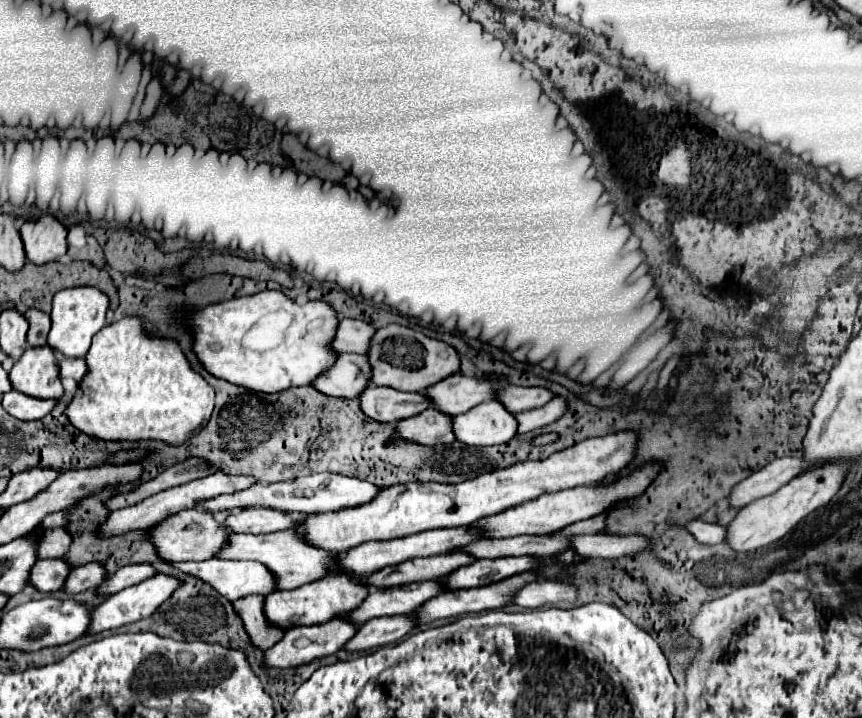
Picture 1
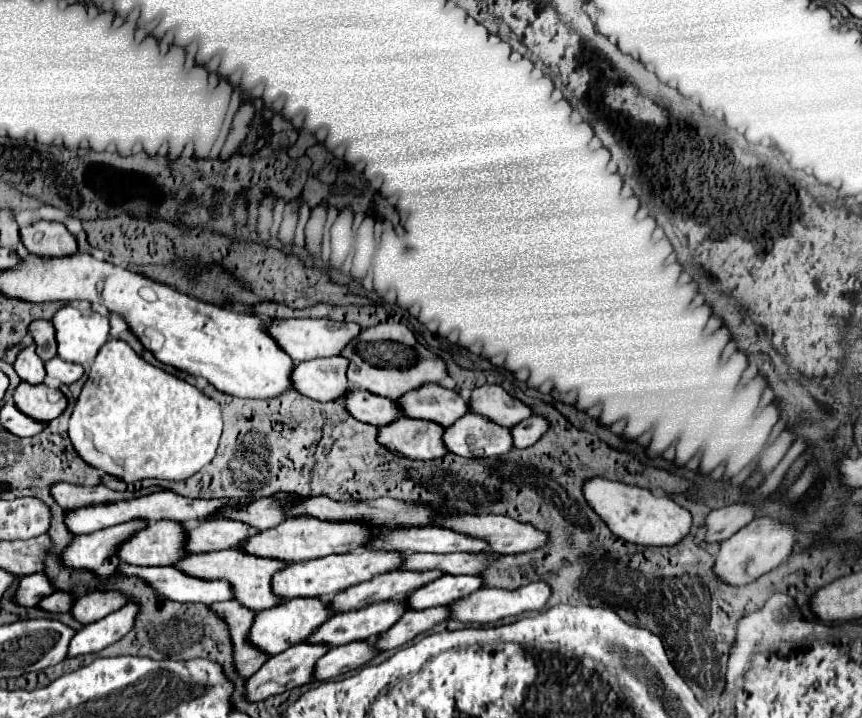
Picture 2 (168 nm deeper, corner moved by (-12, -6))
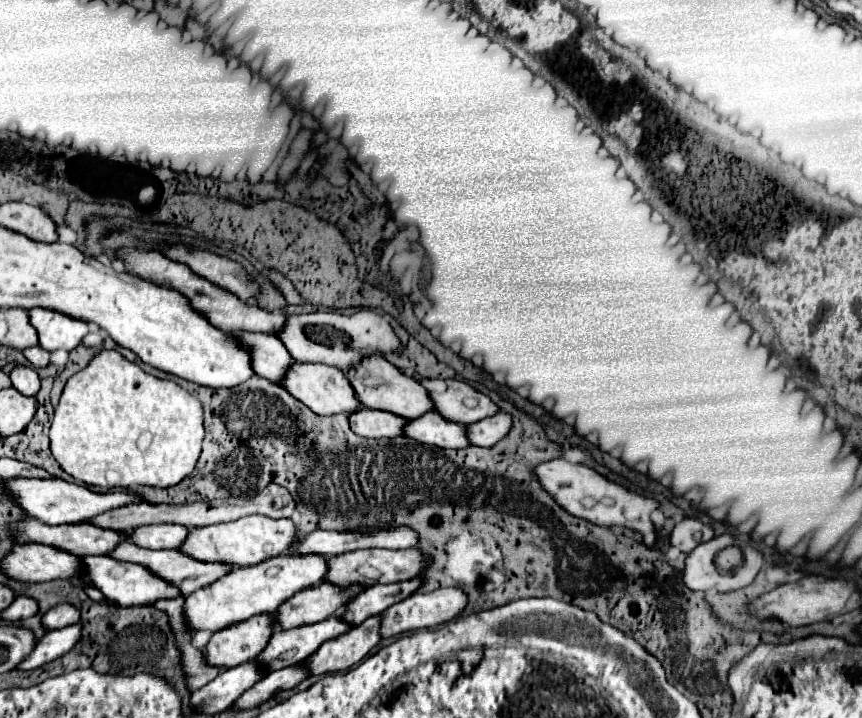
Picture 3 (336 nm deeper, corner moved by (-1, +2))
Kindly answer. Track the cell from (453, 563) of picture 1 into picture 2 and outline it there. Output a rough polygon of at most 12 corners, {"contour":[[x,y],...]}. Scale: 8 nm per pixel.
{"contour":[[391,571],[339,593],[335,613],[407,597],[443,575]]}

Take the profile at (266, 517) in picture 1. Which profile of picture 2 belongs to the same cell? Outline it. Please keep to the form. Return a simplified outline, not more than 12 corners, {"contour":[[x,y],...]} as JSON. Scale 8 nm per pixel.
{"contour":[[233,519],[189,527],[189,553],[241,547],[253,529]]}

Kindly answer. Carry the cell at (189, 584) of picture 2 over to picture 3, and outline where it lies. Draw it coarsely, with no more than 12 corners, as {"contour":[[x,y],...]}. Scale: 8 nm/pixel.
{"contour":[[82,557],[90,585],[120,607],[178,597],[148,569]]}

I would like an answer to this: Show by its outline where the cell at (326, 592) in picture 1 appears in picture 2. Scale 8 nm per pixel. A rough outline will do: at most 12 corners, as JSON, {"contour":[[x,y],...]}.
{"contour":[[323,599],[257,613],[249,641],[269,655],[305,641],[327,619]]}

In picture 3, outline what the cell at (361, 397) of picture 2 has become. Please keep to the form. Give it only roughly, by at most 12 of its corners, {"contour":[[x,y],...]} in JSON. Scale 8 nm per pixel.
{"contour":[[294,361],[282,387],[318,415],[354,413],[346,373]]}

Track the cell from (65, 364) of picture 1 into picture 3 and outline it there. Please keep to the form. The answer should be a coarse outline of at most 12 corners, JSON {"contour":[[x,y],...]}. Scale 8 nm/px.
{"contour":[[42,347],[22,351],[34,367],[46,367],[50,353]]}

